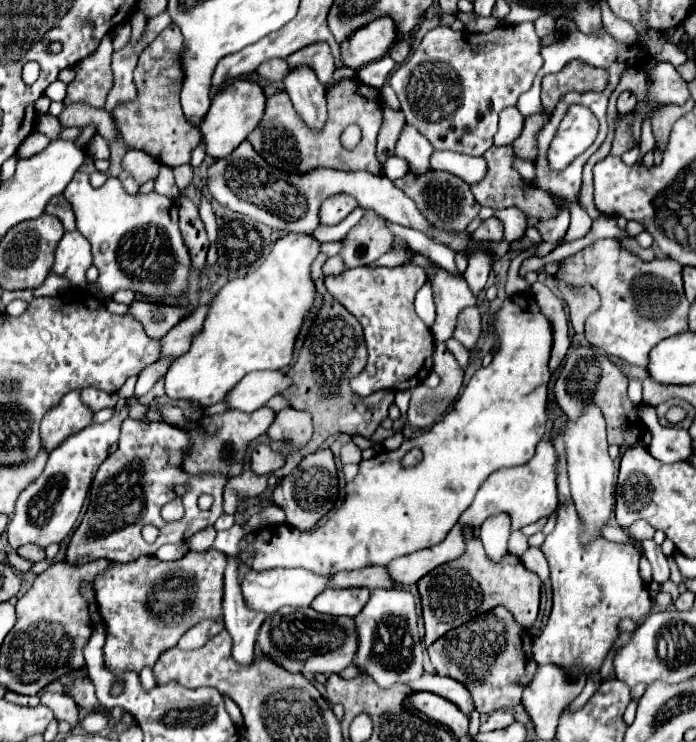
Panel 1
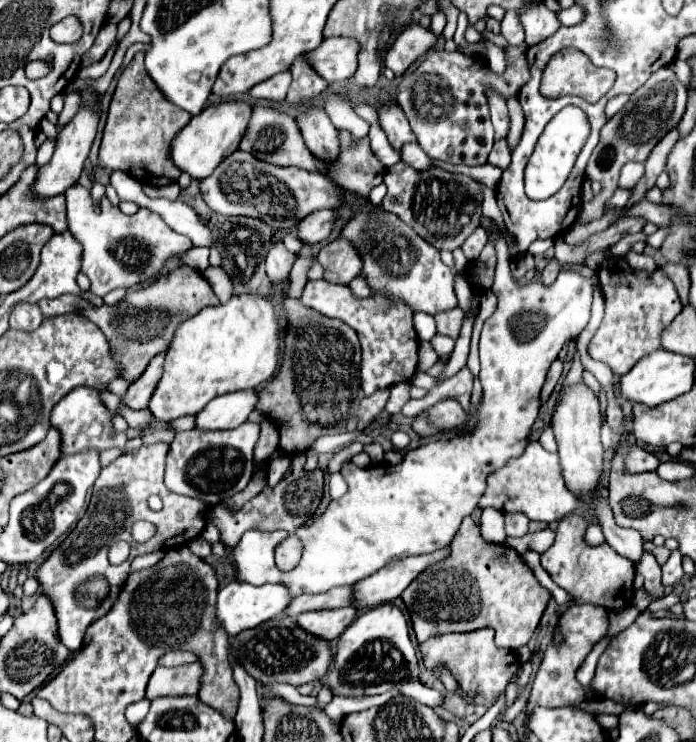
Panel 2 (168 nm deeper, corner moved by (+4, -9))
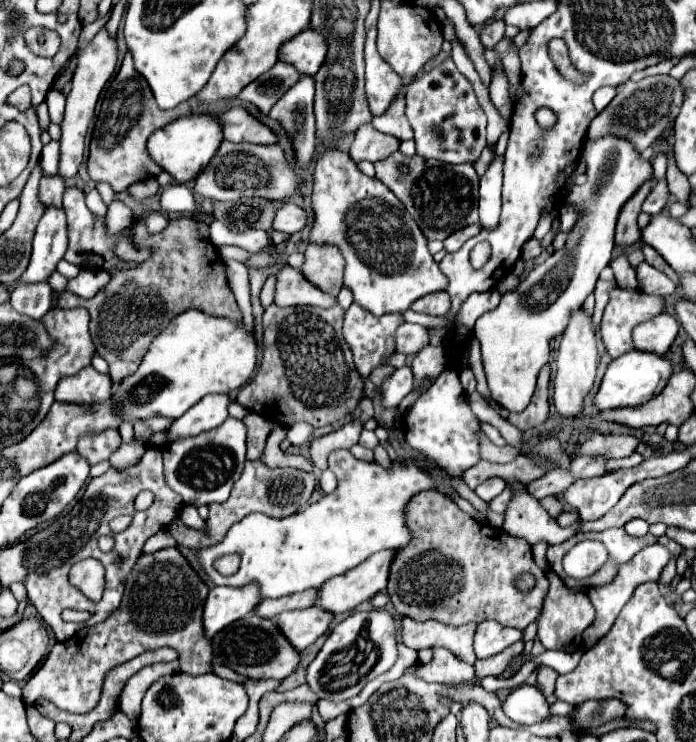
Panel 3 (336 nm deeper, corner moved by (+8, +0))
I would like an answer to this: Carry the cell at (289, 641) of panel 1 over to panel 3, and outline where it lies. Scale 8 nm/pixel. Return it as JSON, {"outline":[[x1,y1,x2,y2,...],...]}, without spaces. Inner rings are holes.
{"outline":[[248,614,226,628,226,632,218,632,212,638,214,658,218,664,232,668,238,674,244,674,252,680,260,678,288,678,300,666,300,652,292,646,292,642,282,634,280,626,268,618,258,614]]}

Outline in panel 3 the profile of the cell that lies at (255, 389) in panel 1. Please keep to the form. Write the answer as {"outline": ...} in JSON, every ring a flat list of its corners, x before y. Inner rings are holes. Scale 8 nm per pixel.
{"outline":[[228,394,204,396,204,400,196,404,196,408,190,408,190,412,186,412,180,420,174,420,174,424,168,430,170,440,196,436,200,432,220,426,228,418,228,406,230,406]]}

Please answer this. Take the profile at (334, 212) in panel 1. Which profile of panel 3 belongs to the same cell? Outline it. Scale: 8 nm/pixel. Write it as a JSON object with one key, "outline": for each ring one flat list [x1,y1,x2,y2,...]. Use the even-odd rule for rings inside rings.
{"outline":[[282,204,282,208,278,208,276,212,276,218,274,218,274,230,280,230,280,232,286,232,286,234,296,234,300,230,304,230,308,224,308,216,306,212,296,206,296,204]]}

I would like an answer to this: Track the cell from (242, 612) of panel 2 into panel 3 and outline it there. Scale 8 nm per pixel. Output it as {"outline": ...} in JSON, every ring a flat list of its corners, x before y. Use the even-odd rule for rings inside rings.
{"outline":[[246,584,240,588,232,586,214,586,204,604,204,632,212,638,216,632,226,628,228,624,244,618,254,612,260,604,260,586]]}

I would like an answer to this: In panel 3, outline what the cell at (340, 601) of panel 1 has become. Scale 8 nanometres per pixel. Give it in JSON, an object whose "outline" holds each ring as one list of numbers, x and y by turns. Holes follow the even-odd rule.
{"outline":[[304,608,304,610,290,610,282,612,276,620,280,624,284,636,296,644,296,648,304,650,310,644,314,644,322,634,326,634,334,614,324,608]]}

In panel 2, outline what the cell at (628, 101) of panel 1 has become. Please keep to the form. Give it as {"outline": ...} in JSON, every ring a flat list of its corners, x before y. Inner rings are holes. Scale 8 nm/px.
{"outline":[[616,95,616,97,612,97,612,99,608,101,608,105,606,105,606,117,608,117,608,119,614,117,614,115,626,105,626,101,628,101,628,95]]}

